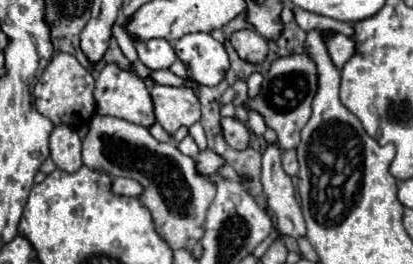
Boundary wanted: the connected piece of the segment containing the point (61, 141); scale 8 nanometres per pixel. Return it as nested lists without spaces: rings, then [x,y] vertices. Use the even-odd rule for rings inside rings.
[[[59,124],[53,128],[49,136],[49,148],[51,148],[53,162],[65,172],[75,172],[83,164],[81,162],[81,138],[67,124]]]

